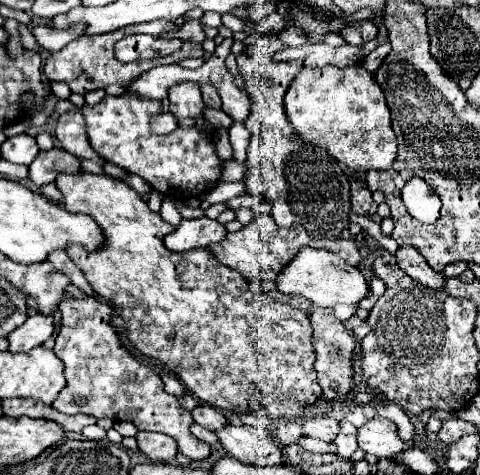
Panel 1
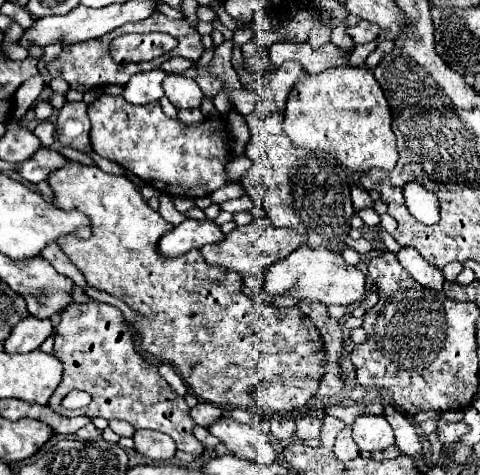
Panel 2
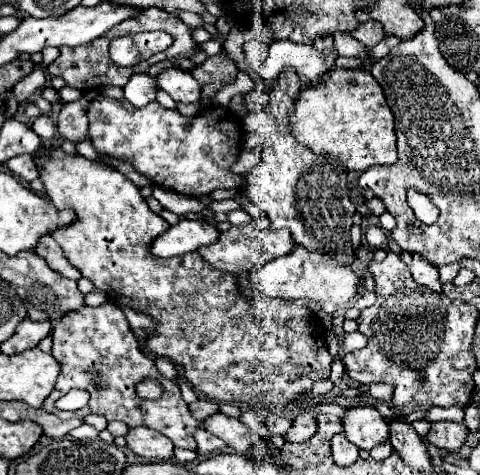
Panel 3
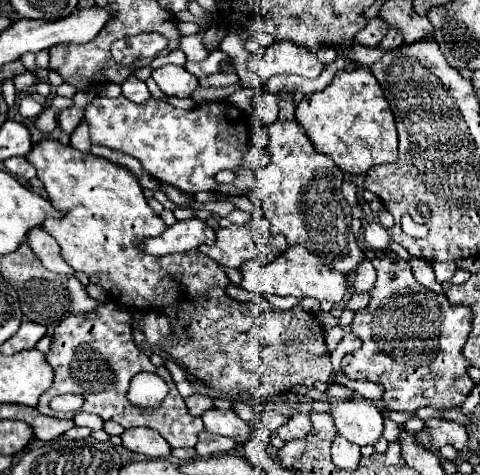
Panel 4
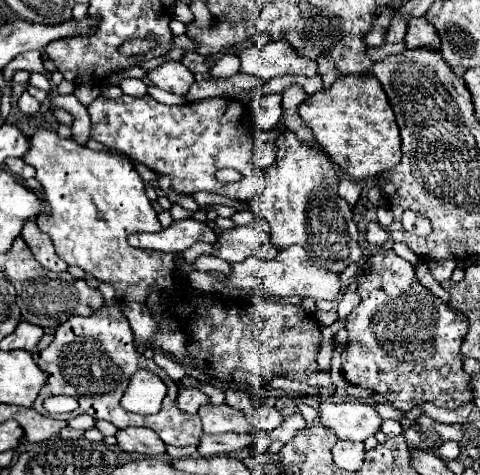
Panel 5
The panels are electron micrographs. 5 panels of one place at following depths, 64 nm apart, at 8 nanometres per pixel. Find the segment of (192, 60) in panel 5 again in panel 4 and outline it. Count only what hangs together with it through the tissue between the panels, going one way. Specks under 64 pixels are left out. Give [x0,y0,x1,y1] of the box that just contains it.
[186,50,228,78]

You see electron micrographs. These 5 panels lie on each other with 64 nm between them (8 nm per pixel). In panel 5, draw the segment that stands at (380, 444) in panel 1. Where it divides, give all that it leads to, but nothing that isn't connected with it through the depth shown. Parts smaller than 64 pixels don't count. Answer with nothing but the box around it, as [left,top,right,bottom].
[320,402,382,442]

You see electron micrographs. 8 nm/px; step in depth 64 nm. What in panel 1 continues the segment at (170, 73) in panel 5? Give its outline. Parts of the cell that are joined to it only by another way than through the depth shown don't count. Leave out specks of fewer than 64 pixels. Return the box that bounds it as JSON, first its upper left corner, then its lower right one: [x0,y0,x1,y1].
[168,82,204,118]

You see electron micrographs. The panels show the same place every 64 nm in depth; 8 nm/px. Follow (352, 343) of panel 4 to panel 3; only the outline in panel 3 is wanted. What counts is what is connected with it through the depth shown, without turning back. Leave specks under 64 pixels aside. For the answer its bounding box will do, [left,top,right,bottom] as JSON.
[342,332,366,354]

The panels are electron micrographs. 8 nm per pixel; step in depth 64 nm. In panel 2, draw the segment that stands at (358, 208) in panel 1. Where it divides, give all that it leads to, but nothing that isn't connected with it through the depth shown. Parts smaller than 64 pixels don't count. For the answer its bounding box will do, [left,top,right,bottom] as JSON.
[352,186,374,212]

